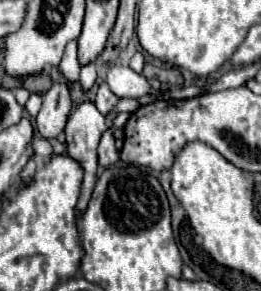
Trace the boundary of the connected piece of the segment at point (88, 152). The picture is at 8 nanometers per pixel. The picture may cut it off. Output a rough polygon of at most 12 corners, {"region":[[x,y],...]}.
{"region":[[91,101],[65,125],[67,157],[83,169],[75,205],[83,215],[97,181],[97,145],[107,129]]}

